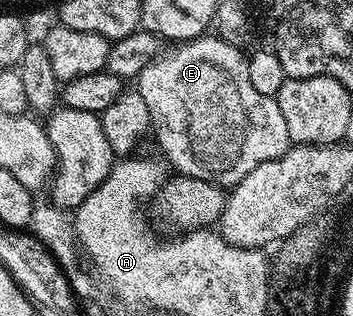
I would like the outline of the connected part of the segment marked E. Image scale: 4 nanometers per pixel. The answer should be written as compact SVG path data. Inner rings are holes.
M217 34L198 36L195 40L187 40L170 47L173 49L169 53L166 51L164 54L154 57L153 60L147 62L147 66L144 66L142 72L135 79L135 90L139 94L143 94L143 102L147 102L152 135L154 137L157 135L157 144L163 152L161 154L172 167L173 164L177 167L176 171L180 175L190 176L191 178L203 178L203 182L211 182L212 184L232 186L238 184L243 178L247 178L247 174L251 174L251 170L255 170L255 166L259 166L263 162L279 159L291 147L291 141L287 134L287 121L283 119L283 110L279 110L274 97L267 94L259 94L259 90L255 90L255 86L251 83L251 77L247 74L249 61L246 53L241 53L237 47L236 43L230 42Z

